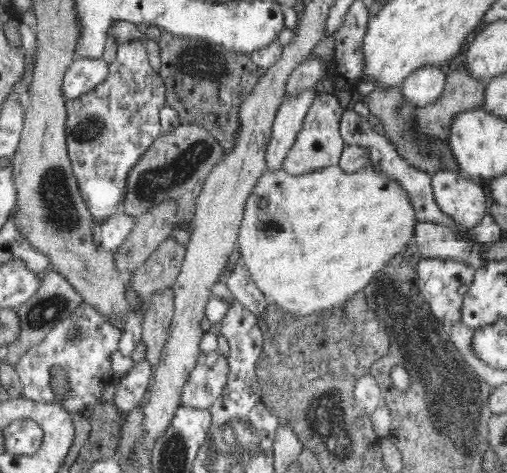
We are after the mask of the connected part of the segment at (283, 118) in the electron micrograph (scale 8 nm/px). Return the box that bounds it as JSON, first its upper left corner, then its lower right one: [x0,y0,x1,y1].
[264,91,314,173]

